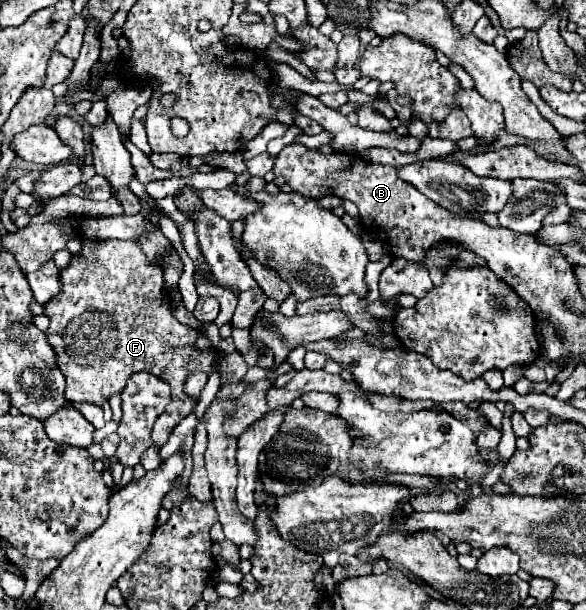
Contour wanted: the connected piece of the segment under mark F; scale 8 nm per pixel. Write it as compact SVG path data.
M84 239L80 255L76 257L72 255L72 261L68 263L68 267L60 269L60 285L62 285L62 291L44 305L44 315L50 319L50 327L44 333L56 353L58 369L62 371L66 379L64 397L68 401L104 405L114 393L122 393L132 373L148 371L160 377L162 381L170 385L172 394L172 400L166 407L166 415L162 415L162 421L156 423L156 431L154 431L154 445L162 447L168 441L172 429L184 417L194 413L196 399L182 391L186 375L196 373L196 371L204 371L212 375L214 371L218 371L220 355L217 349L202 331L182 325L172 315L170 297L164 289L162 271L146 263L146 257L142 255L142 251L134 247L134 241L110 243L110 241L98 241L98 239Z

